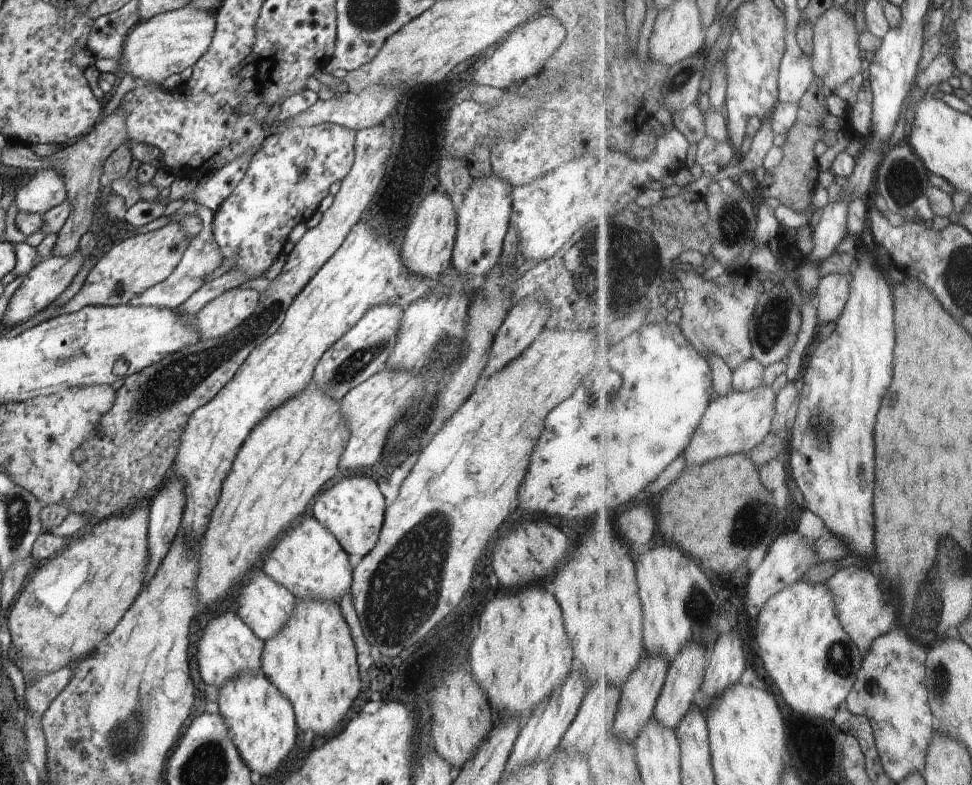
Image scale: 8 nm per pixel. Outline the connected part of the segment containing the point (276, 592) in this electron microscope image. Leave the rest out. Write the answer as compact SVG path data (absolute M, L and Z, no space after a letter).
M262 566L250 571L248 580L241 584L240 594L237 595L237 615L250 627L250 630L264 642L270 640L284 624L284 621L293 611L296 597L283 585L270 578L262 569Z

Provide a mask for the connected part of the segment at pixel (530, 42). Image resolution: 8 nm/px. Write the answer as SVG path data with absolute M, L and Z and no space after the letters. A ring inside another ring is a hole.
M545 12L532 18L524 26L516 27L500 44L490 50L487 61L475 73L473 81L478 85L494 86L507 92L514 83L538 74L546 60L566 38L566 28L554 16L556 15Z

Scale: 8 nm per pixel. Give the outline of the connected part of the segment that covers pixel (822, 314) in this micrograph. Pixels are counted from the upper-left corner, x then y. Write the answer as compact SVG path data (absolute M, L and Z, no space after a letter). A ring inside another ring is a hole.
M836 273L826 275L819 286L817 306L818 322L836 322L846 310L853 286L853 276Z

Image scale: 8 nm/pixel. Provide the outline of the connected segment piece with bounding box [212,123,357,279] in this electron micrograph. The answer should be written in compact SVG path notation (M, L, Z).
M318 123L286 127L279 133L265 138L262 146L253 154L249 169L232 194L215 210L212 221L214 240L218 243L223 260L236 256L234 267L248 278L263 276L263 272L283 252L292 229L301 222L310 223L320 201L328 196L334 182L344 180L354 164L357 132L336 123Z

